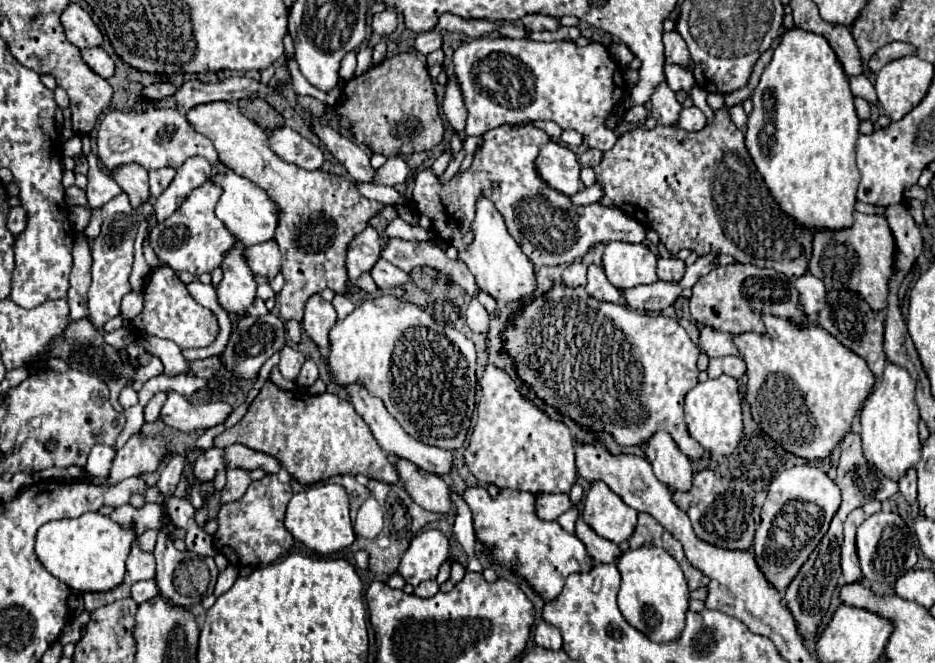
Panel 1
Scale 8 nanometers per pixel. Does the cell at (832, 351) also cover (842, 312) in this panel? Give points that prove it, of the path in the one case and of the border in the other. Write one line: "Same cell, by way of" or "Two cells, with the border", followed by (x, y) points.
Two cells, with the border (816, 321), (819, 327), (827, 330), (840, 344), (843, 344), (843, 347), (848, 348), (855, 355), (863, 358), (866, 364), (868, 364), (868, 368)

